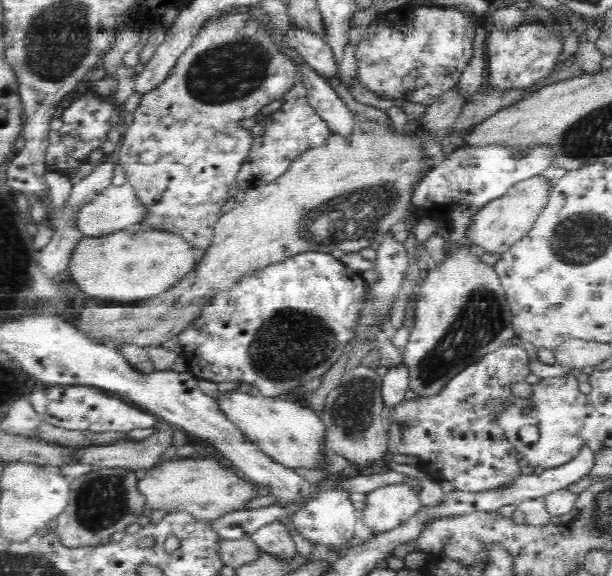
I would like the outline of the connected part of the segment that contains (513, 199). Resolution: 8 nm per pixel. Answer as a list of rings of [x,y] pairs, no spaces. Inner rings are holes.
[[[536,175],[514,184],[501,198],[489,202],[476,214],[473,224],[466,232],[466,238],[482,246],[486,252],[504,253],[511,244],[531,230],[536,218],[542,213],[548,203],[553,181],[544,175]]]

